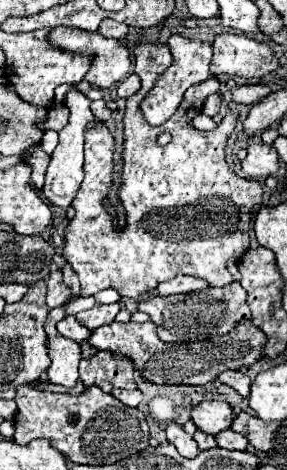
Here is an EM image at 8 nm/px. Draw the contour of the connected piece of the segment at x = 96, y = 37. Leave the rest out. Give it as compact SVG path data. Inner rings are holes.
M55 27L49 31L47 39L53 47L57 47L61 51L95 57L89 65L89 73L85 75L85 81L89 81L91 85L95 85L99 89L107 89L107 87L119 83L121 79L125 79L129 75L129 67L131 67L129 51L123 45L119 45L119 41L115 41L115 39L105 39L99 33L89 33L89 31L73 29L73 27Z

